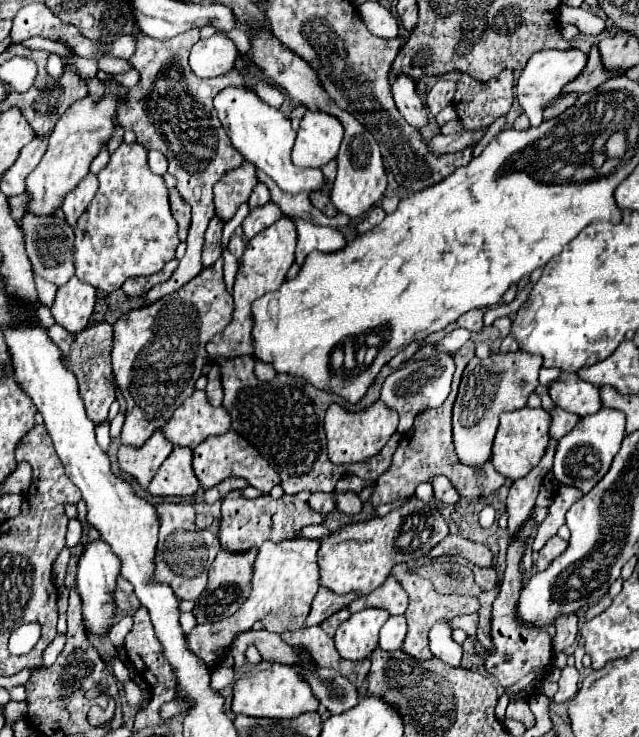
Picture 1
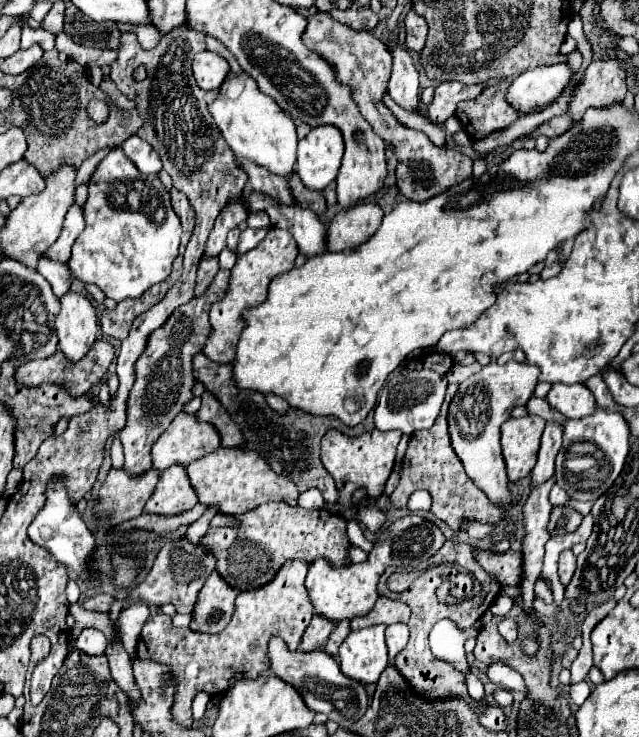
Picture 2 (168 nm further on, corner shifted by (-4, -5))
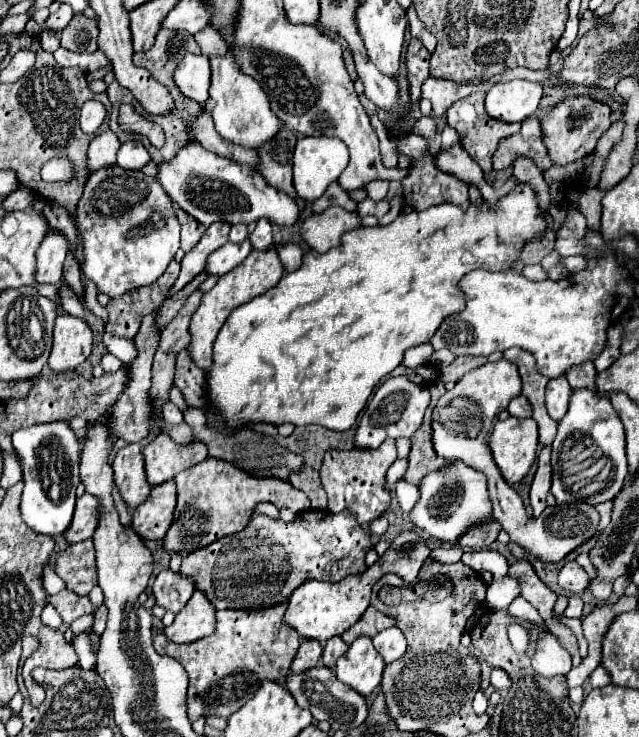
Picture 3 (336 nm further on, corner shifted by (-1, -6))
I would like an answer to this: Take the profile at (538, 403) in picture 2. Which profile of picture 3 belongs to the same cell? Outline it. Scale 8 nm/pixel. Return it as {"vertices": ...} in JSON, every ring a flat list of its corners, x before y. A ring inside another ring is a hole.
{"vertices":[[517,396,509,404,509,414,515,418,531,418,531,402,525,396]]}

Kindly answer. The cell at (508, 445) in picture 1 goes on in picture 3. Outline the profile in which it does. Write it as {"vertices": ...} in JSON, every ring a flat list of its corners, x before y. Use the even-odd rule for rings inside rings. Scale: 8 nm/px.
{"vertices":[[533,418,499,420,491,434,493,460,507,484,519,482,535,462,537,424]]}

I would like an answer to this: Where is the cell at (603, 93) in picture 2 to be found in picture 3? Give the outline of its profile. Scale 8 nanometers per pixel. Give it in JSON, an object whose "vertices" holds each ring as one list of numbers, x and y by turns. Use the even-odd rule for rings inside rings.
{"vertices":[[571,96,559,102,547,116,541,118,543,140,547,144,551,160,557,164,569,164,577,158,591,154,601,134,607,132,611,124,609,118,611,118,611,106,599,100,593,100,589,96]]}

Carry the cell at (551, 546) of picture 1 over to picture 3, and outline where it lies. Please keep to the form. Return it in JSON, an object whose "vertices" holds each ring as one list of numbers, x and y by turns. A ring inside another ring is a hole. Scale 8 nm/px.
{"vertices":[[567,560,559,570,559,586,571,594,583,594,589,586,589,576,575,560]]}

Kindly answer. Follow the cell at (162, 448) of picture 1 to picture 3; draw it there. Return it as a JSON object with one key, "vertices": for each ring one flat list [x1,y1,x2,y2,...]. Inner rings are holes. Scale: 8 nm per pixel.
{"vertices":[[83,494,81,498,77,498,73,522,65,532,65,538,73,544,91,540,95,526,99,526,99,498,91,494]]}

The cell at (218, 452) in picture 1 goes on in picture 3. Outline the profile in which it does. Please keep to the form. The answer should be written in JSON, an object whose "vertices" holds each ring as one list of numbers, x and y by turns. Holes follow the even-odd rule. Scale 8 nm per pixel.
{"vertices":[[211,456,199,462,195,468,189,468,187,472,179,472,179,476,175,476,175,484,179,494,175,518,167,536,163,538,165,548,169,552,185,550,183,554,187,554,215,542,221,536,243,530,247,526,253,506,261,500,267,500,277,508,287,506,295,514,311,508,307,496,301,490,295,490,287,480,257,478,251,476,249,472,243,472,241,468,235,468,231,462,211,458]]}

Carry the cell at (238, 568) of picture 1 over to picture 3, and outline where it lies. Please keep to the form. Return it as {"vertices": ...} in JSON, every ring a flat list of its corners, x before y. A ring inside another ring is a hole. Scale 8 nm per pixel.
{"vertices":[[193,592,187,606,175,616,175,622,165,628,165,634,173,642,195,642,215,632,215,606,207,600,205,592]]}

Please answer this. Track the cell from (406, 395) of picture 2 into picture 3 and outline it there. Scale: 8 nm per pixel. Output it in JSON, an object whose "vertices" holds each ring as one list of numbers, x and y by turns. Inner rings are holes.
{"vertices":[[395,376,385,380,367,408,361,412,361,422,357,426,355,434,355,446,357,448,377,448,387,438,401,438,401,436,413,436,419,426,423,424,423,414,431,402,431,394,427,386,419,386,411,382,407,376]]}

